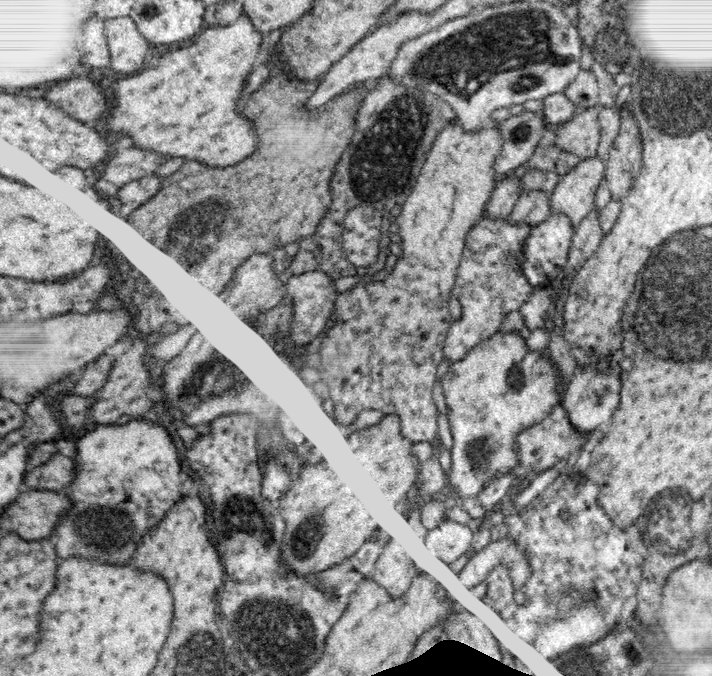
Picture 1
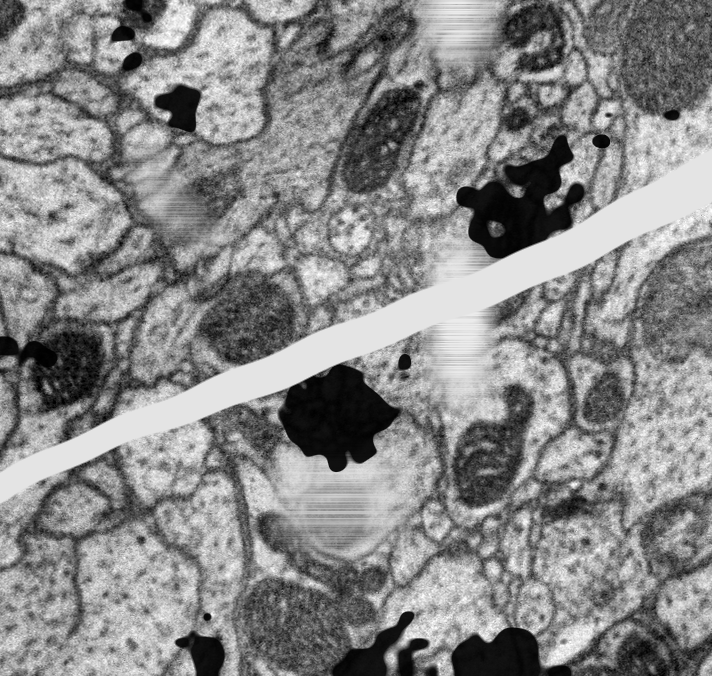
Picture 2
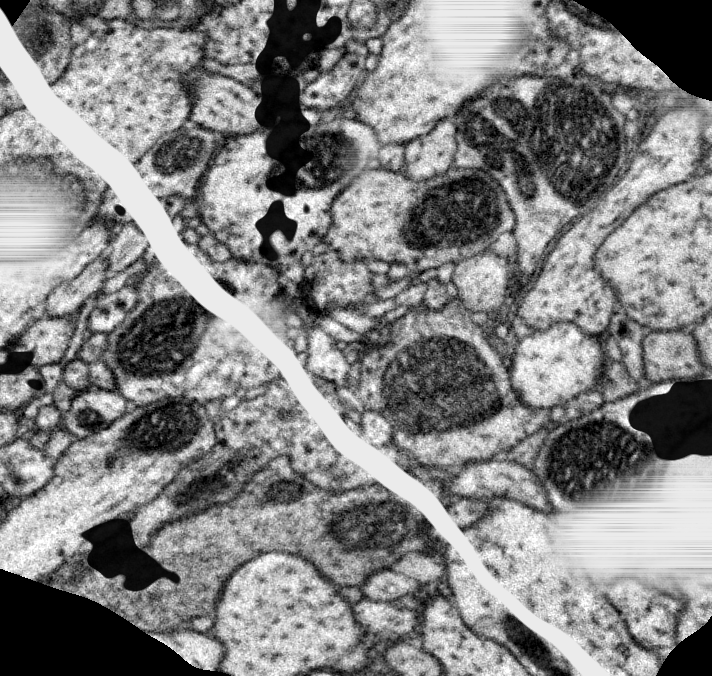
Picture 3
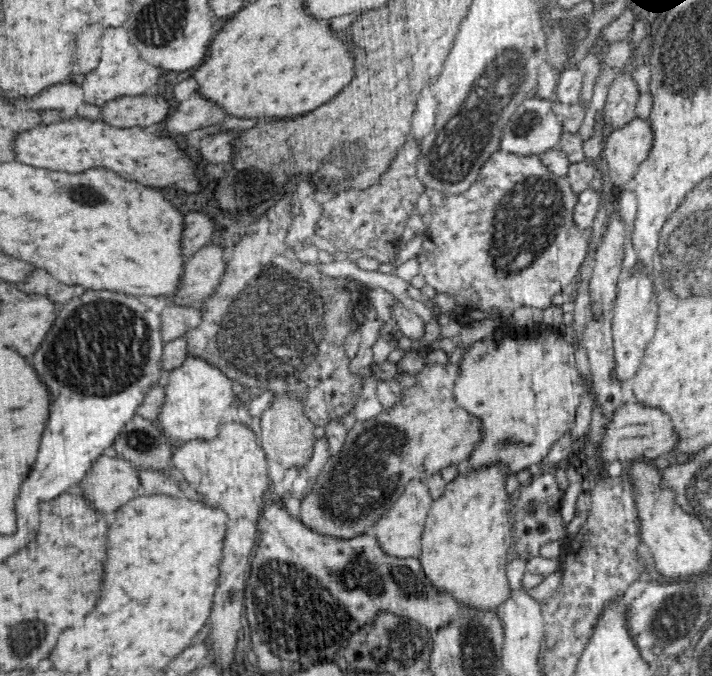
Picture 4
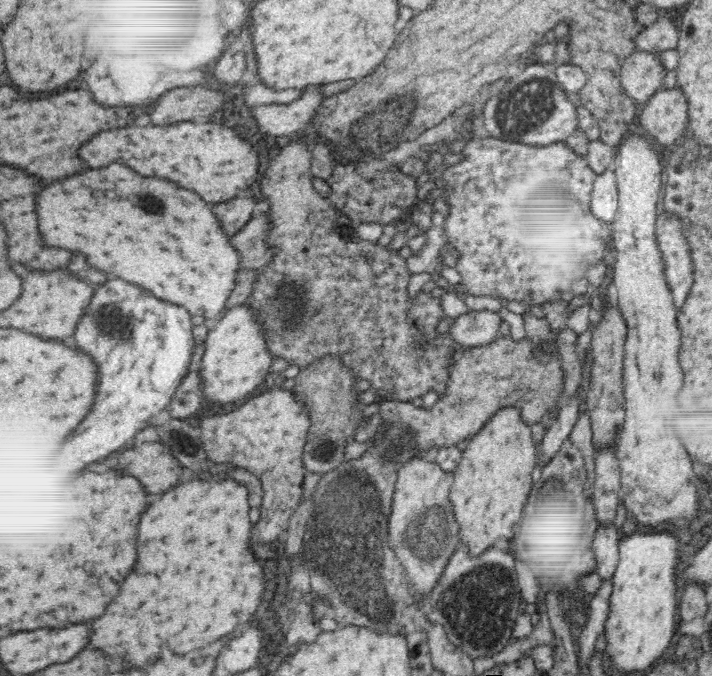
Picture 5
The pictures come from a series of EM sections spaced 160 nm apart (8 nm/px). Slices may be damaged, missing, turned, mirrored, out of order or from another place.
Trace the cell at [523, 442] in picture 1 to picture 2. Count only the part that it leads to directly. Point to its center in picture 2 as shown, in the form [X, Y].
[574, 455]

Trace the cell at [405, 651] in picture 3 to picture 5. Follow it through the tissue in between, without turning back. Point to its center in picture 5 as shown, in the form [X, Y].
[182, 104]

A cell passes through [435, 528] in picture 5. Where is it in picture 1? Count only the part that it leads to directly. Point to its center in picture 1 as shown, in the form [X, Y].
[395, 571]

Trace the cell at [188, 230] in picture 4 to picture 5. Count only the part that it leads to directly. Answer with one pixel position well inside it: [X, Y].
[233, 216]

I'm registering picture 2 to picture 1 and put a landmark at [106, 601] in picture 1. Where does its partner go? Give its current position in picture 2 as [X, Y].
[117, 606]

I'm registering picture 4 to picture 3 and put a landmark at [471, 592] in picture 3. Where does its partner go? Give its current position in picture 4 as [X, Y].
[115, 201]

